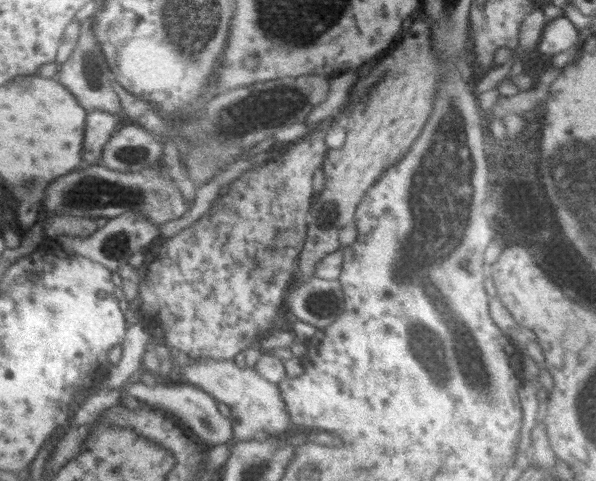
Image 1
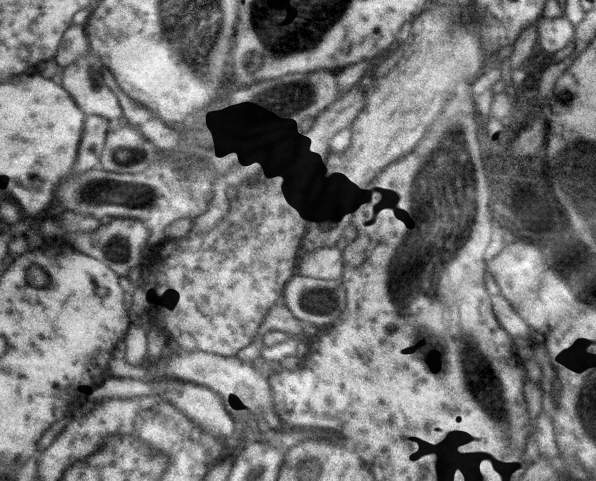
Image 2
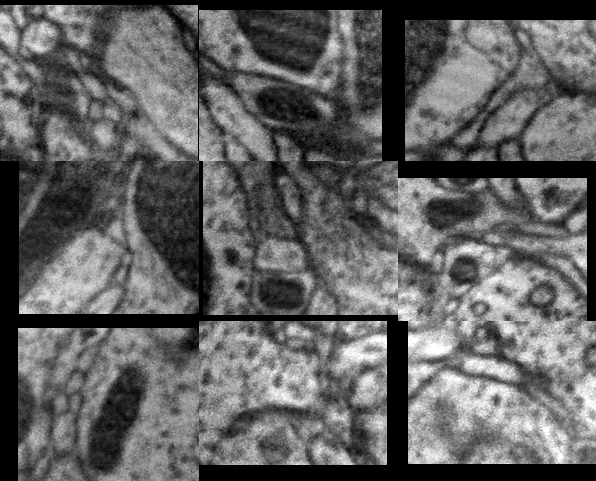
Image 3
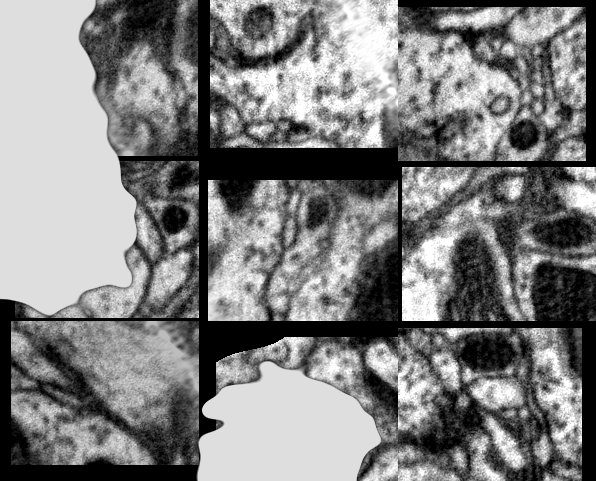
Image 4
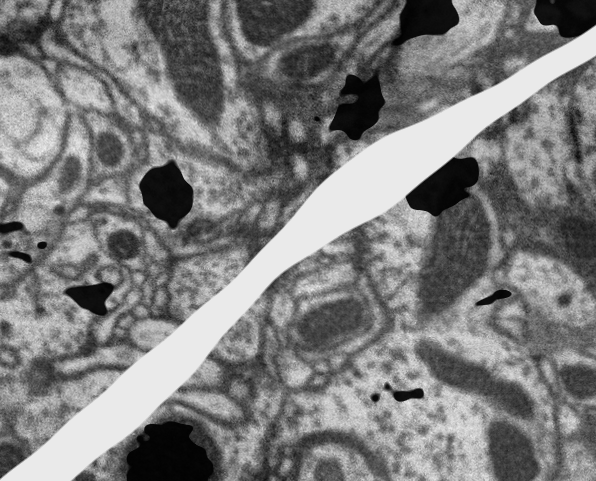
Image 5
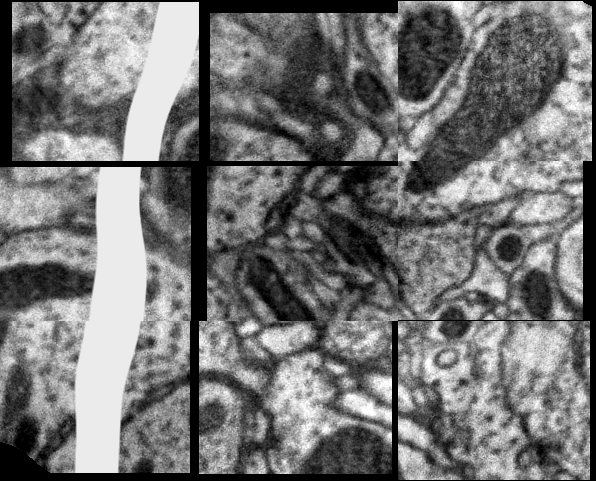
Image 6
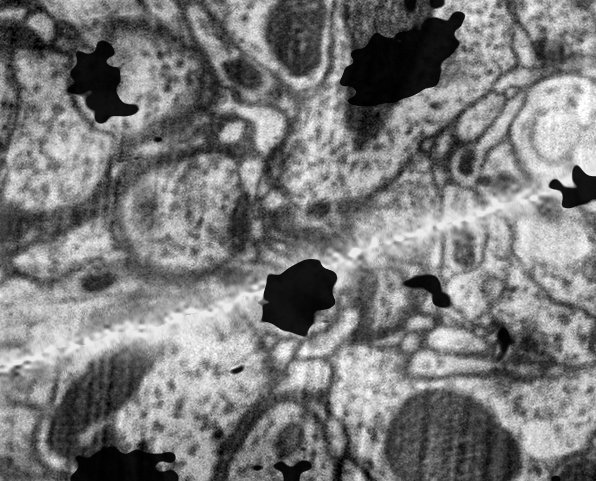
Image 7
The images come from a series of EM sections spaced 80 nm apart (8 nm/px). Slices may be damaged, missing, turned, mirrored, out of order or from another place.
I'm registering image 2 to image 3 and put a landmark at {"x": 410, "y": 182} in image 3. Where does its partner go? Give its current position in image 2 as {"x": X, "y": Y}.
{"x": 175, "y": 165}

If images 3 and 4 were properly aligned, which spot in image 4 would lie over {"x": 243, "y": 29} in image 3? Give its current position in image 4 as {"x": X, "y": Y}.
{"x": 23, "y": 429}

